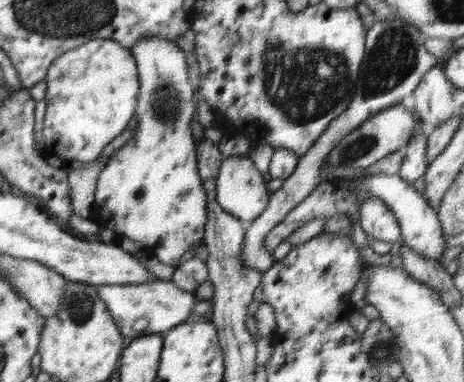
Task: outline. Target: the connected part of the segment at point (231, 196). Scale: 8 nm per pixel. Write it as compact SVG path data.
M240 155L224 156L220 162L218 177L216 177L218 205L242 222L251 223L260 216L269 203L268 187L264 177L254 166L251 158Z

